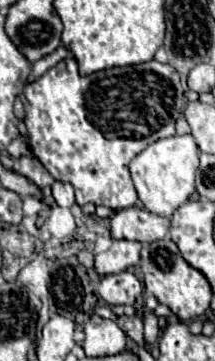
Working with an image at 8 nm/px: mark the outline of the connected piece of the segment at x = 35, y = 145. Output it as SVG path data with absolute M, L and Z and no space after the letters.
M67 56L41 78L27 84L21 92L21 102L25 106L25 124L31 152L55 180L69 182L75 188L77 204L85 206L87 202L93 202L95 206L103 204L113 210L123 210L135 206L139 200L129 176L129 162L149 144L175 134L175 122L185 104L185 96L179 74L169 64L149 60L135 66L101 70L81 78L75 58Z

